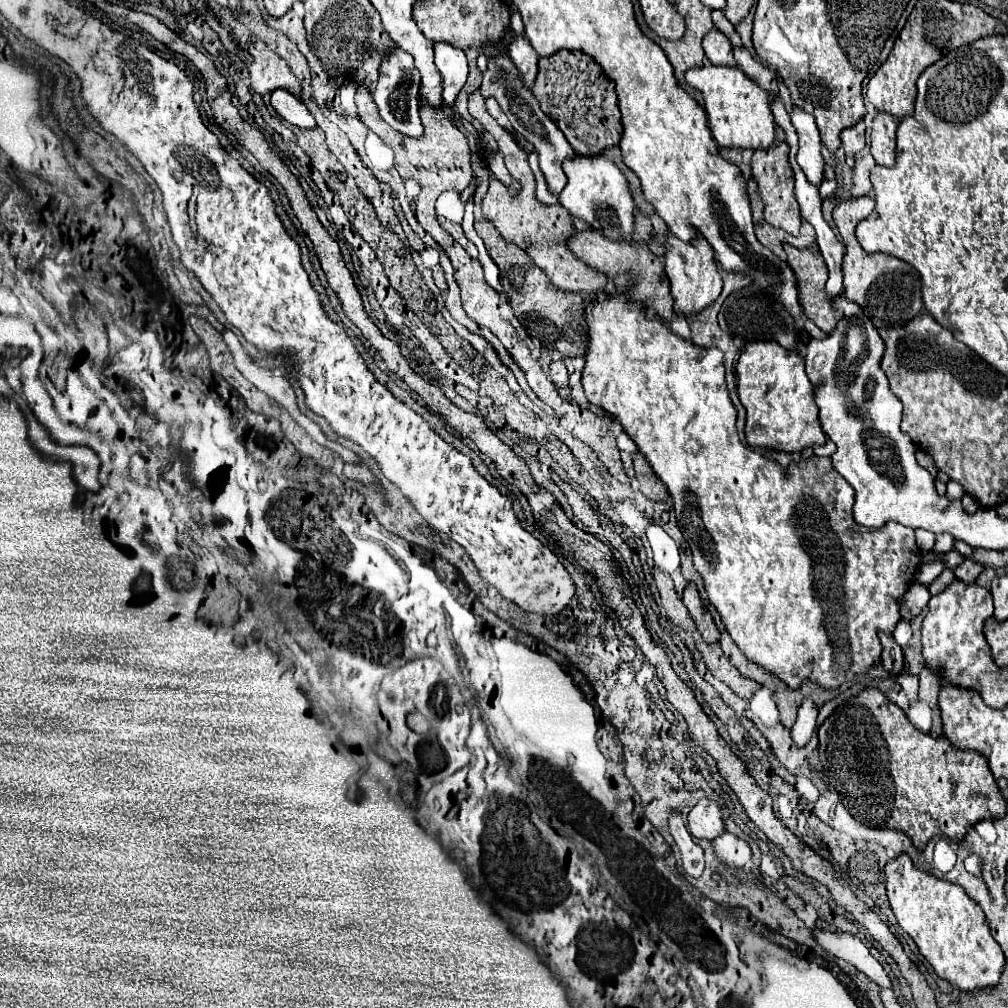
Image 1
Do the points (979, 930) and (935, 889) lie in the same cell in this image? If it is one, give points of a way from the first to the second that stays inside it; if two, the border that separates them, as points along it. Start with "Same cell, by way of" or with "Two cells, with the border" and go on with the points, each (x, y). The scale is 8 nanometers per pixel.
Same cell, by way of (968, 905), (952, 904), (932, 900)

